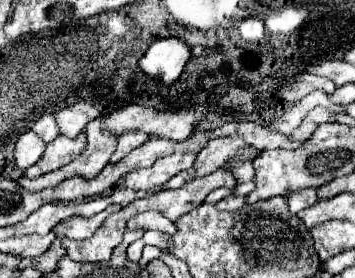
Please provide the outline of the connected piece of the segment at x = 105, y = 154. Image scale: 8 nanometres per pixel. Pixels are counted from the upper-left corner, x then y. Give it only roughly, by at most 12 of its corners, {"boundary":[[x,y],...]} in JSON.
{"boundary":[[100,116],[86,126],[88,148],[70,164],[34,180],[16,182],[30,192],[70,176],[96,176],[110,160],[118,136],[104,132]]}

